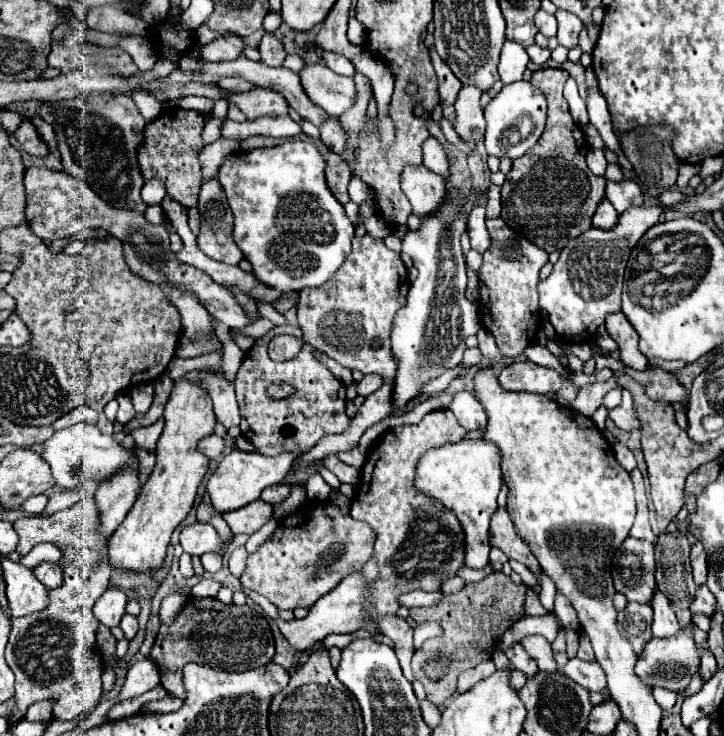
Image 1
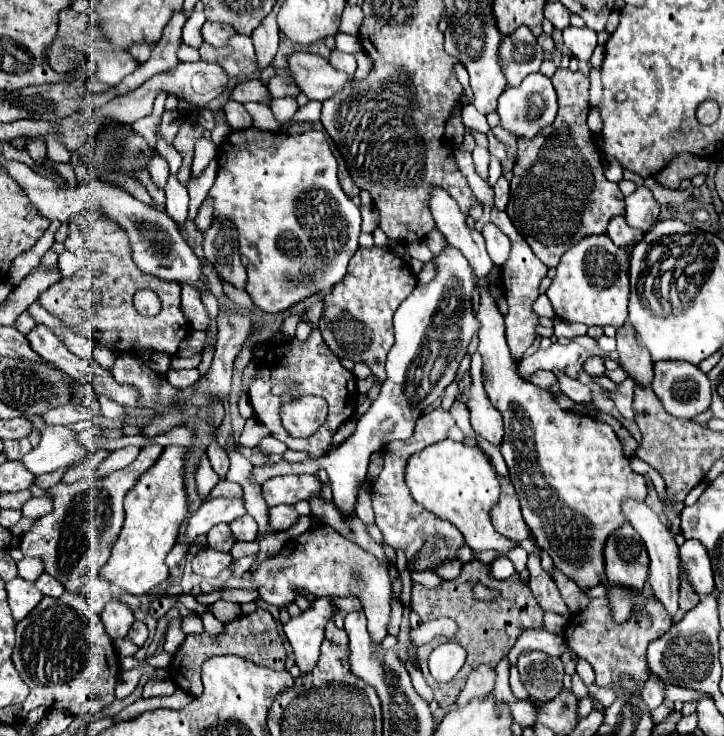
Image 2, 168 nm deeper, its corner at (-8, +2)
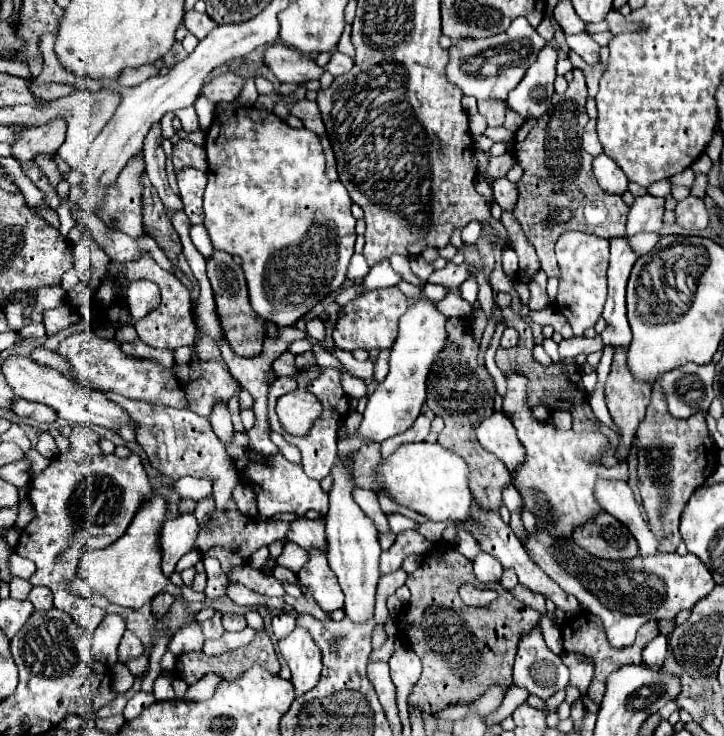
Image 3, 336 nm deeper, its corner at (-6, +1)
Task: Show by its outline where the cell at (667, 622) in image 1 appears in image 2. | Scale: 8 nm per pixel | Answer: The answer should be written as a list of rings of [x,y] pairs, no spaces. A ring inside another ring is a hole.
[[[625,500],[623,504],[623,516],[625,520],[635,528],[635,532],[643,538],[647,554],[649,554],[649,584],[653,588],[653,594],[659,602],[663,602],[665,610],[675,616],[679,610],[677,600],[679,600],[679,554],[677,554],[677,544],[669,528],[657,518],[657,514],[639,500]]]

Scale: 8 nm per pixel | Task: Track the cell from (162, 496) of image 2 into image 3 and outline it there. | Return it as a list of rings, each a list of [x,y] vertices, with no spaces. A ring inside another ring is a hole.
[[[151,491],[151,495],[147,495],[147,501],[143,501],[139,511],[135,513],[125,535],[119,537],[115,545],[109,545],[107,549],[91,549],[83,553],[83,557],[79,559],[79,577],[85,579],[95,591],[103,593],[111,603],[133,609],[143,607],[161,591],[167,591],[171,595],[181,593],[179,587],[175,587],[169,581],[169,577],[165,577],[161,571],[159,539],[161,539],[165,513],[167,513],[165,499],[157,495],[157,491]]]

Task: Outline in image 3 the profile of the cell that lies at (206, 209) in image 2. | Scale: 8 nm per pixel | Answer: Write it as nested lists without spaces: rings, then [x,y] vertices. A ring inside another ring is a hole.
[[[191,227],[191,239],[203,257],[209,257],[213,253],[213,245],[205,227]]]

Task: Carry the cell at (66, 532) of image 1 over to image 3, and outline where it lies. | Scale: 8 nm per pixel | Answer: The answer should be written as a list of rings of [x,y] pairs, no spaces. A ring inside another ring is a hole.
[[[73,427],[69,441],[71,453],[53,459],[51,465],[29,483],[29,501],[35,509],[35,519],[23,529],[15,551],[37,565],[37,571],[29,579],[31,585],[49,587],[57,609],[71,613],[77,625],[97,629],[105,611],[67,591],[65,581],[73,581],[77,577],[75,571],[79,557],[87,549],[103,549],[125,533],[133,513],[151,493],[151,485],[145,465],[135,451],[127,457],[101,453],[99,435],[91,427]]]

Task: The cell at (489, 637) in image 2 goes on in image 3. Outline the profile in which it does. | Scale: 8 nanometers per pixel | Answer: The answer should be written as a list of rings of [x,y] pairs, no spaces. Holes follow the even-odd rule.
[[[439,549],[431,551],[405,583],[411,591],[411,601],[407,611],[399,615],[397,627],[423,663],[423,675],[409,695],[409,705],[417,705],[425,713],[439,713],[451,705],[467,705],[479,699],[487,687],[495,683],[511,687],[517,643],[541,617],[539,611],[511,597],[501,583],[487,585],[499,593],[497,601],[487,607],[469,607],[457,593],[463,583],[479,585],[473,575],[473,563],[455,549],[441,553]]]

